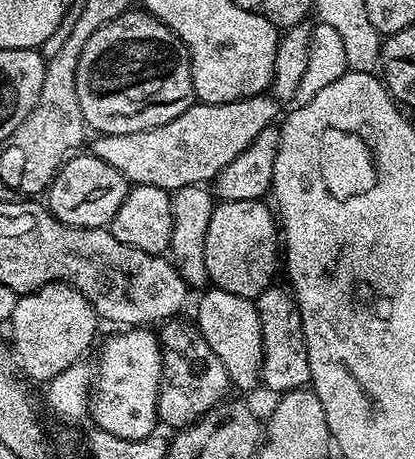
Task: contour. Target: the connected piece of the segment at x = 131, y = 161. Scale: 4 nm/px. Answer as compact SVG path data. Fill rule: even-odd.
M307 21L287 27L280 34L280 43L274 56L274 76L270 93L255 94L252 98L243 98L237 102L217 106L193 104L189 110L182 112L182 116L170 120L170 124L162 124L153 130L130 132L129 134L102 134L93 137L92 146L90 142L90 152L98 160L104 160L106 164L118 168L118 172L122 172L122 176L128 179L129 183L138 186L157 186L171 192L183 186L211 183L216 174L222 168L226 168L230 160L234 160L234 156L241 154L260 135L262 128L271 126L277 121L276 102L270 95L273 94L274 97L290 103L295 99L298 83L302 80L303 73L306 72L306 59L310 56L311 35L312 26Z

